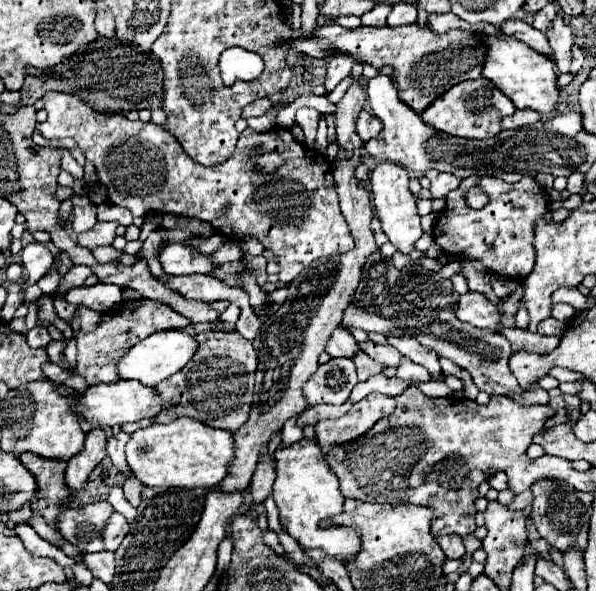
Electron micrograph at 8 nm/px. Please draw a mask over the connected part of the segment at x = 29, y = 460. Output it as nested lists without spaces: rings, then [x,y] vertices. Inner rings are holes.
[[[22,453],[20,461],[36,477],[36,485],[38,485],[36,501],[30,503],[32,509],[34,511],[40,509],[40,513],[50,523],[50,527],[56,529],[56,523],[52,517],[56,517],[56,513],[60,513],[60,511],[64,511],[62,503],[70,497],[68,487],[64,483],[66,463],[64,461],[48,461],[48,459],[36,457],[34,453]]]

